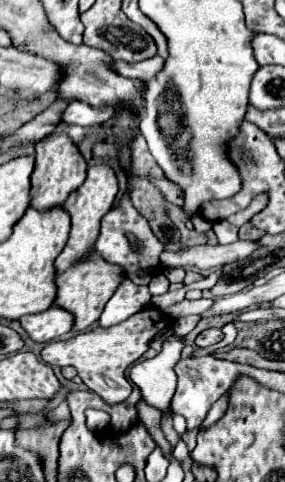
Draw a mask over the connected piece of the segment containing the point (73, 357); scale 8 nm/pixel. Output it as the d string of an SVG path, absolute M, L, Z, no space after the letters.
M144 308L128 320L110 328L92 328L70 340L50 342L42 350L42 360L50 366L74 366L82 382L108 402L122 402L130 396L132 386L126 380L126 370L132 366L148 348L150 342L160 334L158 324L150 316L150 308Z

